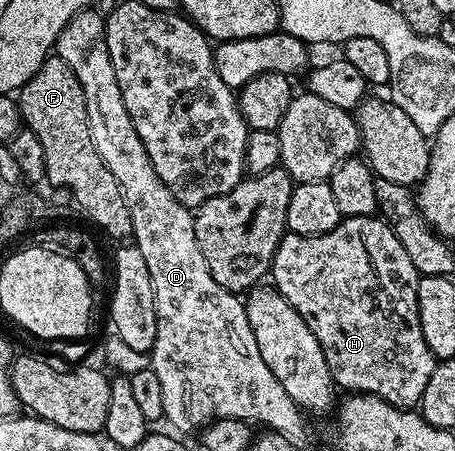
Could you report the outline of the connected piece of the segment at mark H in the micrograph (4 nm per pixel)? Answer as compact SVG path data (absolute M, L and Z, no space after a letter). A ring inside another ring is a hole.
M375 215L345 217L333 231L316 237L284 233L269 274L274 288L305 319L309 331L317 335L317 343L325 351L325 363L329 363L331 377L340 390L368 393L393 407L409 410L418 406L425 383L429 383L429 375L433 375L437 364L425 335L421 335L417 307L420 276L390 224Z

